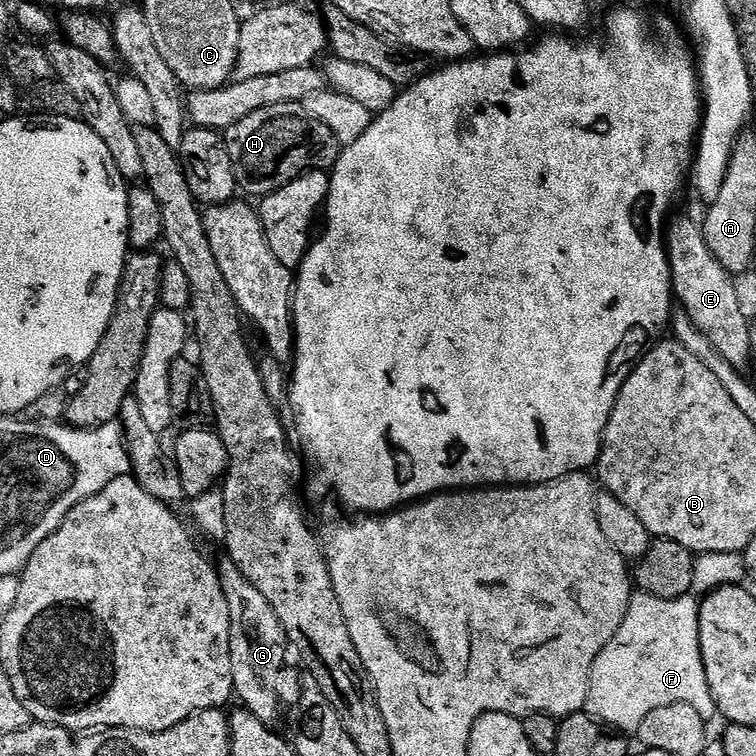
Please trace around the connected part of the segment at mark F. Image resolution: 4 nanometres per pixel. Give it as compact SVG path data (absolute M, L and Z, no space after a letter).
M637 591L626 610L626 618L618 634L614 634L612 641L604 647L602 654L598 654L594 662L592 687L588 689L586 711L588 715L595 716L609 729L629 734L628 732L635 733L639 729L646 714L671 704L694 706L694 710L702 714L705 722L712 722L712 719L717 719L718 716L716 703L710 694L710 686L706 682L706 670L702 662L700 600L692 594L667 600Z

